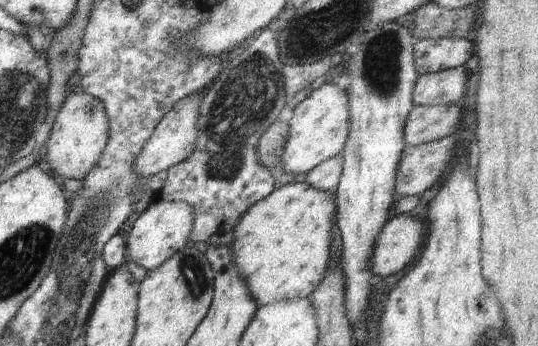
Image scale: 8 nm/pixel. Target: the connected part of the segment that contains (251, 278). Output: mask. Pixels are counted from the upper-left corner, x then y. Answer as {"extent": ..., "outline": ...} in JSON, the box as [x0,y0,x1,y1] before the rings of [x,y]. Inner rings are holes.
{"extent":[230,182,337,307],"outline":[[[291,182],[285,186],[280,186],[273,190],[273,192],[264,199],[261,199],[256,205],[253,205],[248,212],[242,216],[241,223],[238,224],[234,232],[235,240],[230,245],[233,249],[233,256],[237,266],[242,270],[242,273],[247,277],[246,281],[249,283],[253,296],[259,301],[259,307],[271,304],[275,301],[295,300],[298,298],[308,298],[313,294],[317,287],[323,282],[326,273],[330,266],[330,251],[332,251],[332,229],[334,229],[334,217],[337,217],[337,200],[336,193],[316,189],[310,182]]]}

